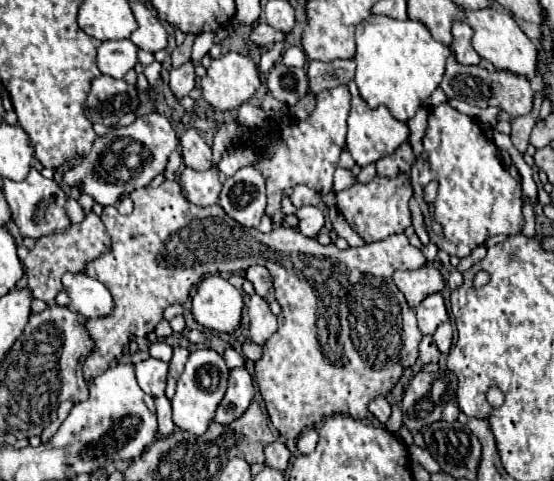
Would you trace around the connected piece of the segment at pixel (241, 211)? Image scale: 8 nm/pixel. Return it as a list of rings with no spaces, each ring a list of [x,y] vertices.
[[[241,167],[229,177],[219,195],[219,203],[229,217],[245,227],[259,227],[267,207],[265,177],[255,167]]]

